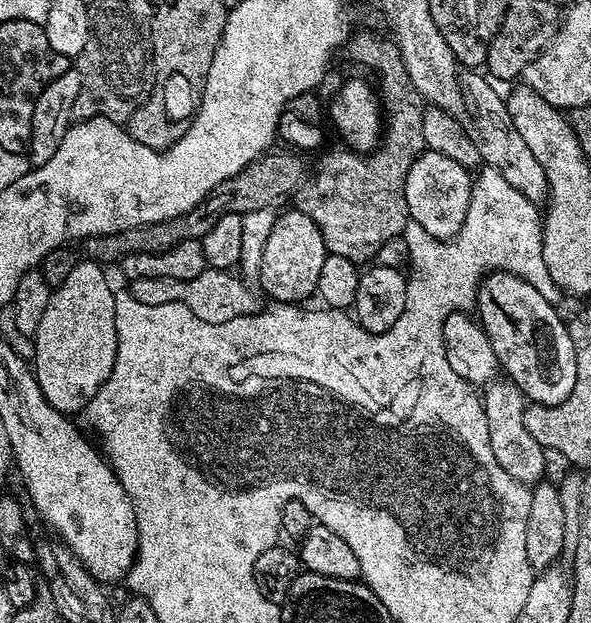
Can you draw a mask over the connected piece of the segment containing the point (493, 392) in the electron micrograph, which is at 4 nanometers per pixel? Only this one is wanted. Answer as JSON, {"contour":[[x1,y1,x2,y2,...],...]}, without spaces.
{"contour":[[496,379,490,385,482,386,481,400,485,419,489,423,489,439,493,447,493,455,497,455,497,463,511,476,528,487,544,480,543,472,547,469,547,457,543,445,529,435,529,427,525,427,523,411,525,398,523,392,509,379]]}

